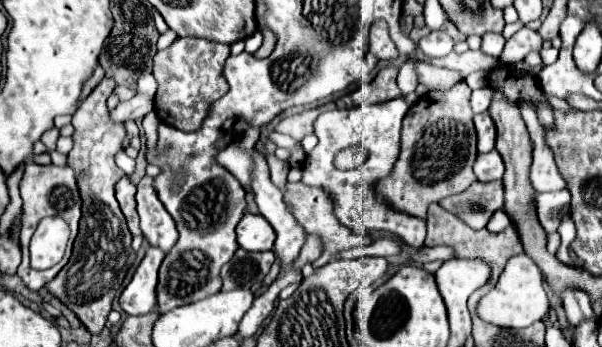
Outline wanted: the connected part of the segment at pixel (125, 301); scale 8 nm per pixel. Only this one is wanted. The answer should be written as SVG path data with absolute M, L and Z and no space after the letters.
M155 247L147 249L131 283L123 289L119 297L119 305L127 315L145 315L157 307L155 287L157 287L157 271L163 257L165 253L161 249Z

